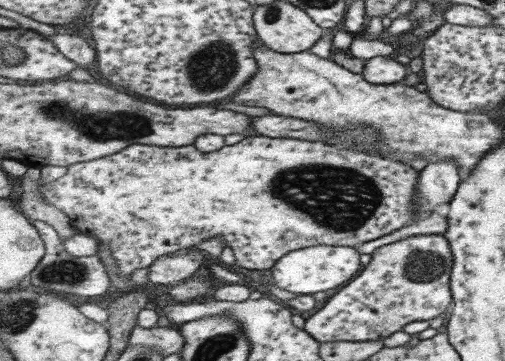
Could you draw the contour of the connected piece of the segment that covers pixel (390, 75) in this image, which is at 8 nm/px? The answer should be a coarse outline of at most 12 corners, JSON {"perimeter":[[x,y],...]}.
{"perimeter":[[394,57],[367,60],[363,75],[377,85],[406,80],[409,67]]}

